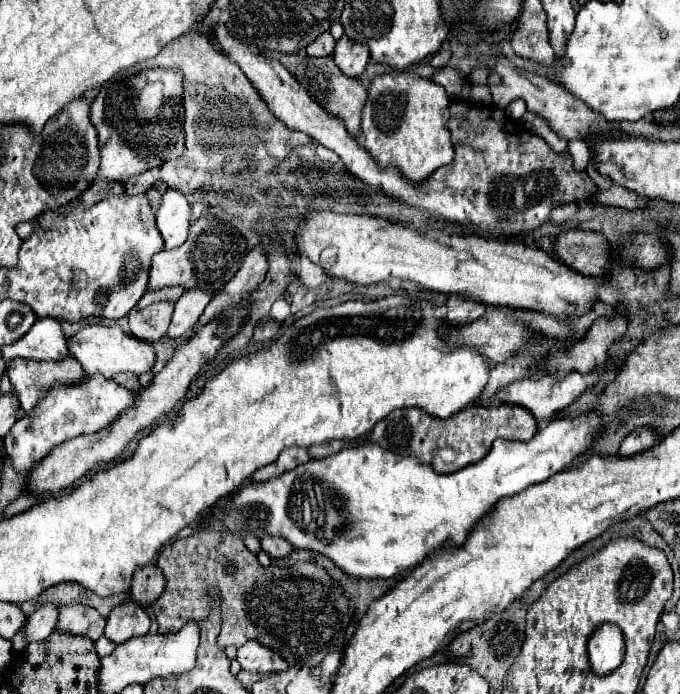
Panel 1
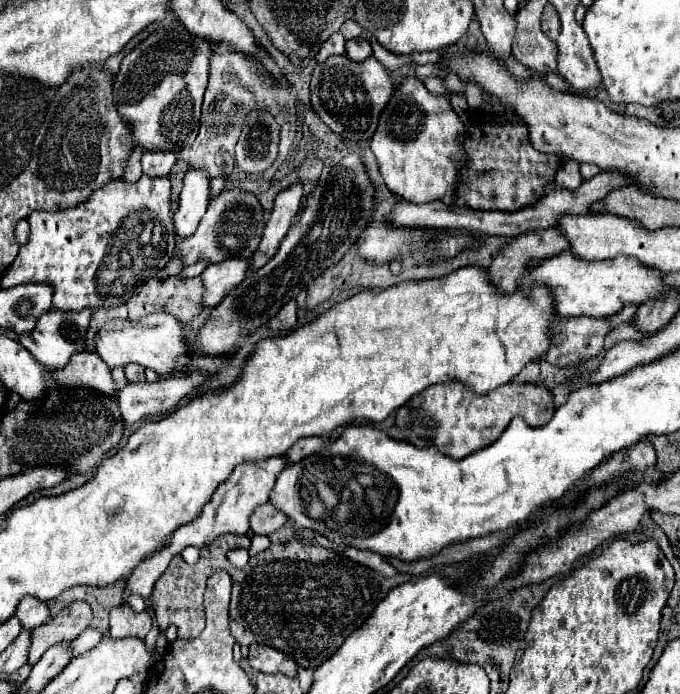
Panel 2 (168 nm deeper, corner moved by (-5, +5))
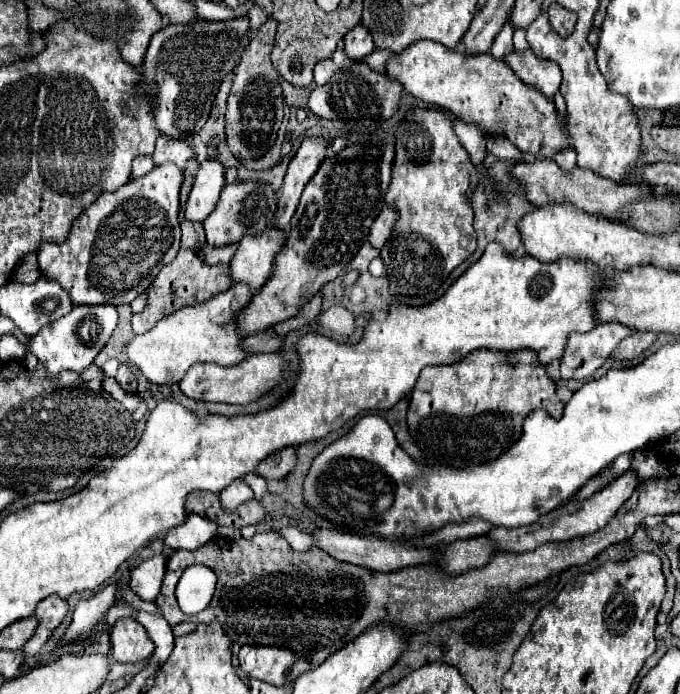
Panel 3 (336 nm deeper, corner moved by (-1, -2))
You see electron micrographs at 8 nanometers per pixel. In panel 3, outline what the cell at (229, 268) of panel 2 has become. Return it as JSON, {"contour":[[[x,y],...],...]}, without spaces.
{"contour":[[[266,227],[260,235],[246,235],[230,261],[234,285],[252,285],[260,289],[270,277],[272,259],[282,249],[286,233],[276,227]]]}

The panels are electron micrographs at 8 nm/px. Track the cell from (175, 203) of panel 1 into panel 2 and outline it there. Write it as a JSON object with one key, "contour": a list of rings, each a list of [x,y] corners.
{"contour":[[[188,170],[180,192],[180,208],[174,214],[176,232],[180,238],[188,238],[196,232],[210,200],[210,178],[206,170]]]}

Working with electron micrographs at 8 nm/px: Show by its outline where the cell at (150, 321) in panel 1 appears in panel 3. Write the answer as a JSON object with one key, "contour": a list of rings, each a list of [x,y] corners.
{"contour":[[[180,249],[176,259],[170,265],[166,265],[160,271],[160,275],[154,279],[154,283],[150,287],[150,299],[148,299],[146,309],[138,315],[132,315],[132,331],[134,333],[146,333],[154,327],[154,323],[158,319],[162,319],[164,315],[176,311],[178,307],[202,303],[202,301],[206,301],[206,299],[210,299],[210,297],[214,297],[222,291],[228,291],[230,287],[232,287],[232,279],[230,279],[228,265],[208,267],[198,259],[198,255],[194,251]]]}

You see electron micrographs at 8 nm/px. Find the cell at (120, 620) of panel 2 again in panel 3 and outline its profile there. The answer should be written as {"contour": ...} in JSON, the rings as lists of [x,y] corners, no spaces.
{"contour":[[[118,619],[110,629],[112,657],[118,663],[136,663],[154,651],[154,643],[146,629],[134,619]]]}

